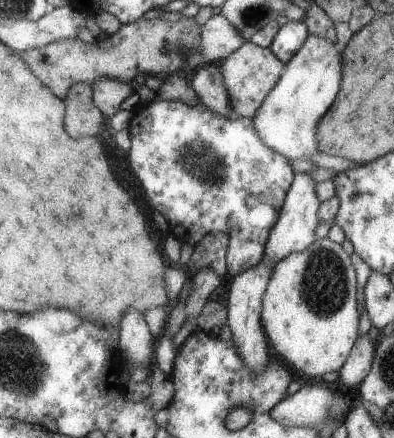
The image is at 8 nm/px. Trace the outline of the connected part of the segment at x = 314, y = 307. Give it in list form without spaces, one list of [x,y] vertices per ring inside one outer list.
[[[328,237],[318,238],[305,252],[300,252],[299,254],[293,253],[291,256],[284,258],[283,261],[274,264],[272,270],[271,280],[268,282],[267,292],[264,294],[263,298],[263,323],[264,329],[268,333],[269,342],[273,345],[273,350],[291,366],[295,368],[297,372],[301,370],[306,375],[311,376],[311,378],[319,378],[321,380],[325,374],[329,372],[340,372],[343,368],[345,361],[348,360],[348,356],[352,352],[353,345],[356,344],[357,326],[359,326],[359,310],[357,310],[357,284],[355,284],[355,270],[353,270],[353,264],[349,260],[349,254],[341,248],[341,243],[335,243],[331,241]]]

